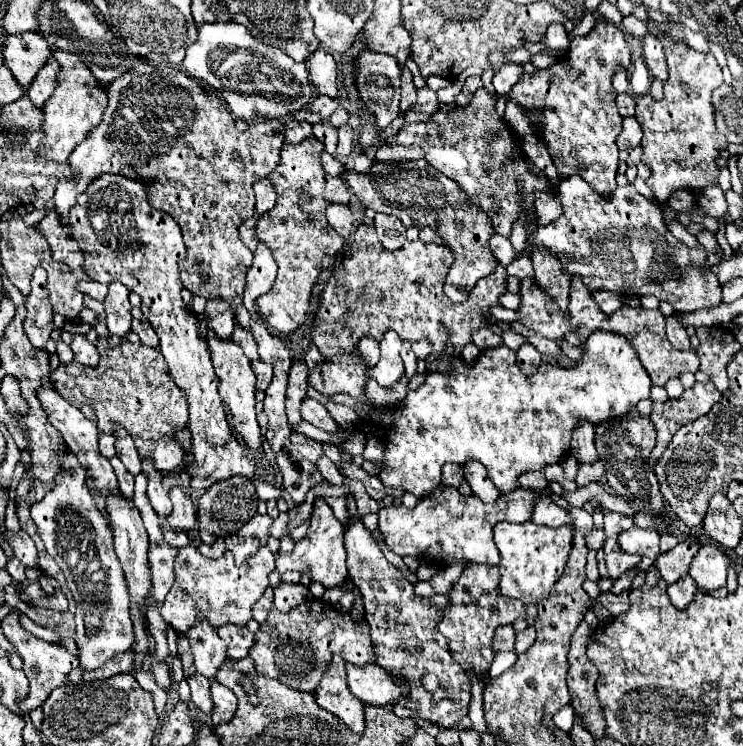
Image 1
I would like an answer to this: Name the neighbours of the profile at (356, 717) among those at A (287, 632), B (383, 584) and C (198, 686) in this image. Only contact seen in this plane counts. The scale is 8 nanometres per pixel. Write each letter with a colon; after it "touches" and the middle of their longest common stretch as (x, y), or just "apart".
A: touches (327, 668)
B: apart
C: apart

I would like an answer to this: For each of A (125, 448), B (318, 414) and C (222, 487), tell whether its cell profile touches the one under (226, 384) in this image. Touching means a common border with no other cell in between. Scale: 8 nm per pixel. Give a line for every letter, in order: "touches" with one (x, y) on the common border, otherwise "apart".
A: apart
B: apart
C: apart

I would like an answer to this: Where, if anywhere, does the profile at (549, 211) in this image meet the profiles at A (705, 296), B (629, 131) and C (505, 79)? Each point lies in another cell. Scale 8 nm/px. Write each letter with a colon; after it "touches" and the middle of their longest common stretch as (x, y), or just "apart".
A: touches (561, 209)
B: apart
C: apart

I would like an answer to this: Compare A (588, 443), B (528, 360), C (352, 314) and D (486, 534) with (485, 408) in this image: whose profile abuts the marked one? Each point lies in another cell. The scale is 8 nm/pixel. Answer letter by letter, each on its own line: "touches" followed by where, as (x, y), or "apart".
A: touches (575, 426)
B: touches (520, 367)
C: touches (341, 353)
D: touches (430, 493)

